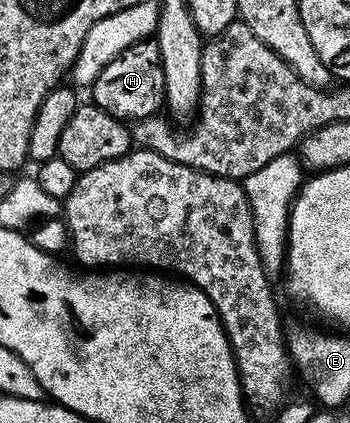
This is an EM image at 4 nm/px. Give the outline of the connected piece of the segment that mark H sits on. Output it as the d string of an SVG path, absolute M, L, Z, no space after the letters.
M149 38L134 42L132 46L126 46L126 50L122 50L122 54L118 54L118 58L110 58L110 62L106 62L102 74L98 74L98 78L94 78L90 92L92 92L91 103L100 111L110 114L113 121L135 122L147 116L157 115L165 107L165 103L162 54L158 50L155 39Z

